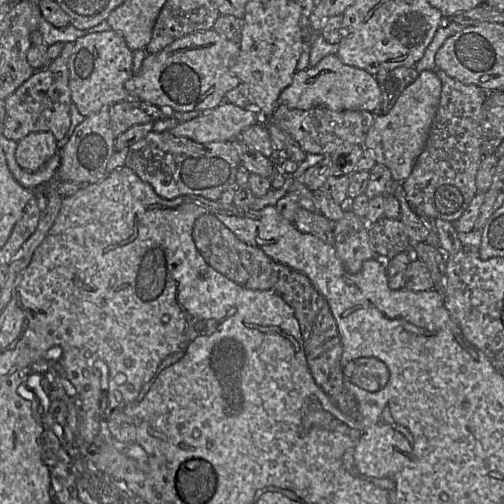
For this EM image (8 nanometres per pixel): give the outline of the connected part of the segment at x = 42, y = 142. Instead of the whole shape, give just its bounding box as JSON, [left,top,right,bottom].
[15,132,59,172]

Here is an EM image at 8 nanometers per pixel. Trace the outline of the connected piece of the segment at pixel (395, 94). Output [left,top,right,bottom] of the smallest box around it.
[374,66,419,114]

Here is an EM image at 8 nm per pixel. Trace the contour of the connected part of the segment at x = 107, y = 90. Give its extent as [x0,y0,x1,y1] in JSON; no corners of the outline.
[69,29,134,118]

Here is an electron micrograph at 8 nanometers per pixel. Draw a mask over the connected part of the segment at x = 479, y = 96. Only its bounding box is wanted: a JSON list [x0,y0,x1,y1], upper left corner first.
[402,69,488,222]

